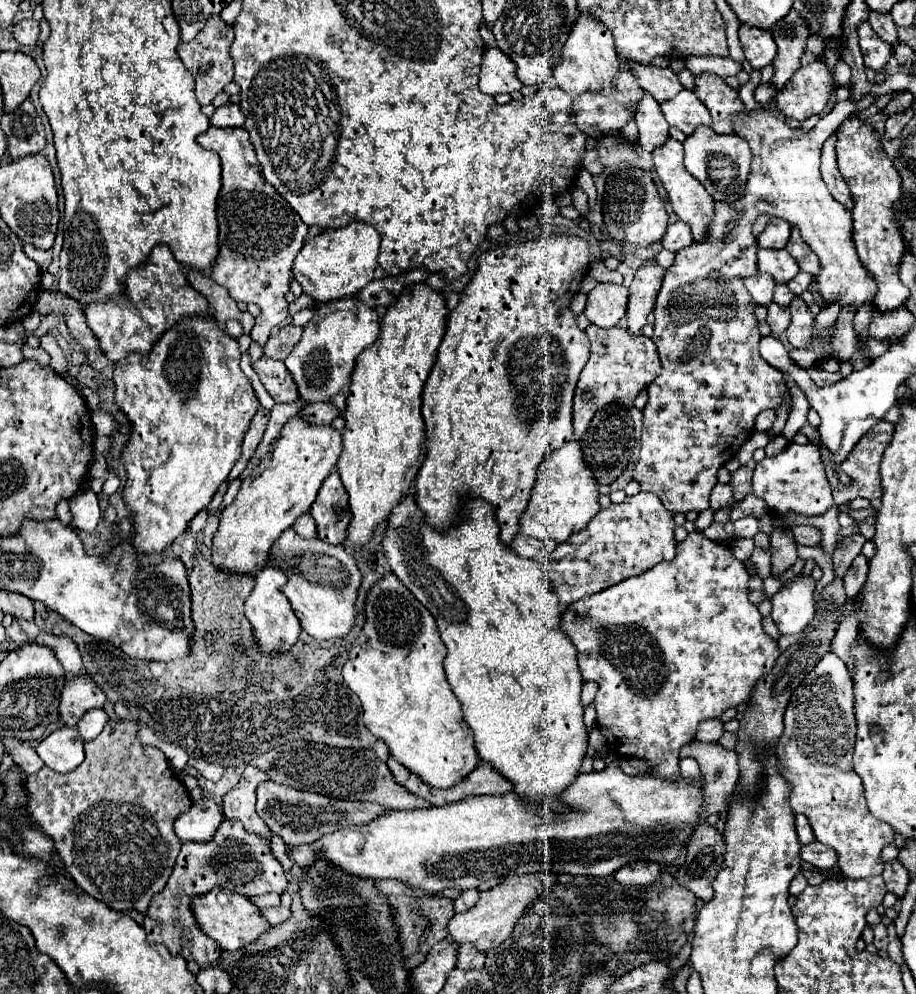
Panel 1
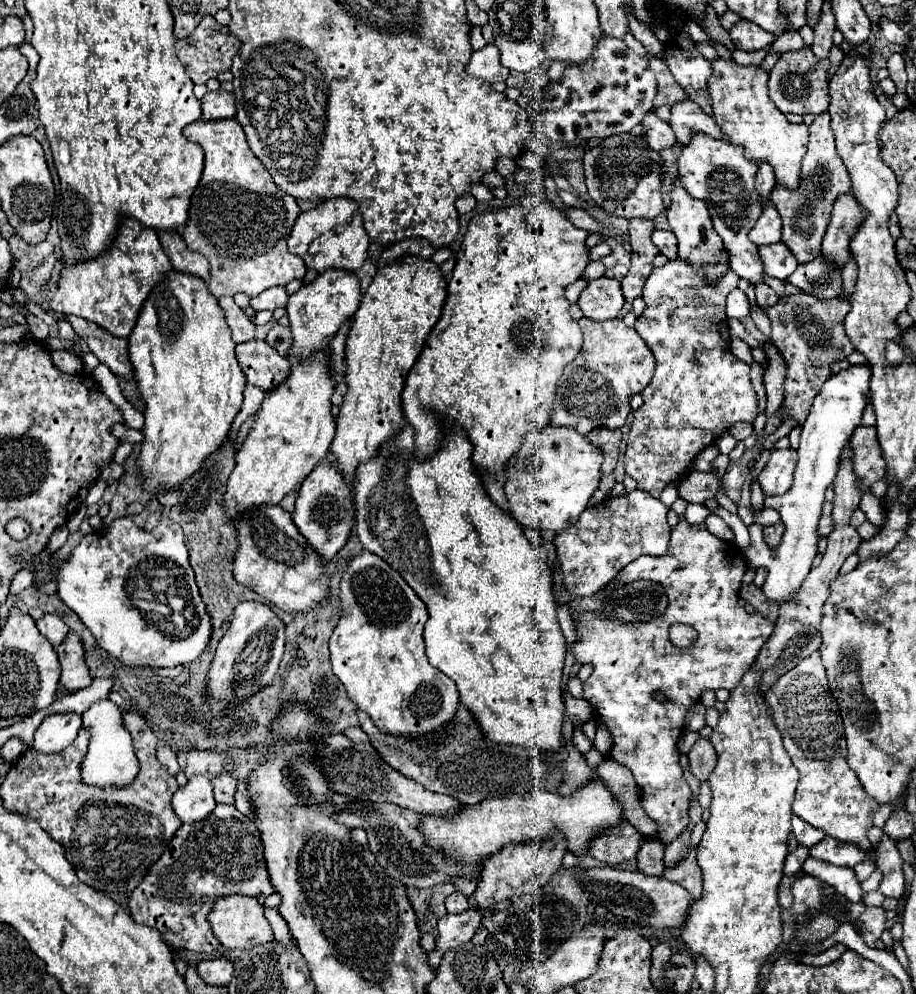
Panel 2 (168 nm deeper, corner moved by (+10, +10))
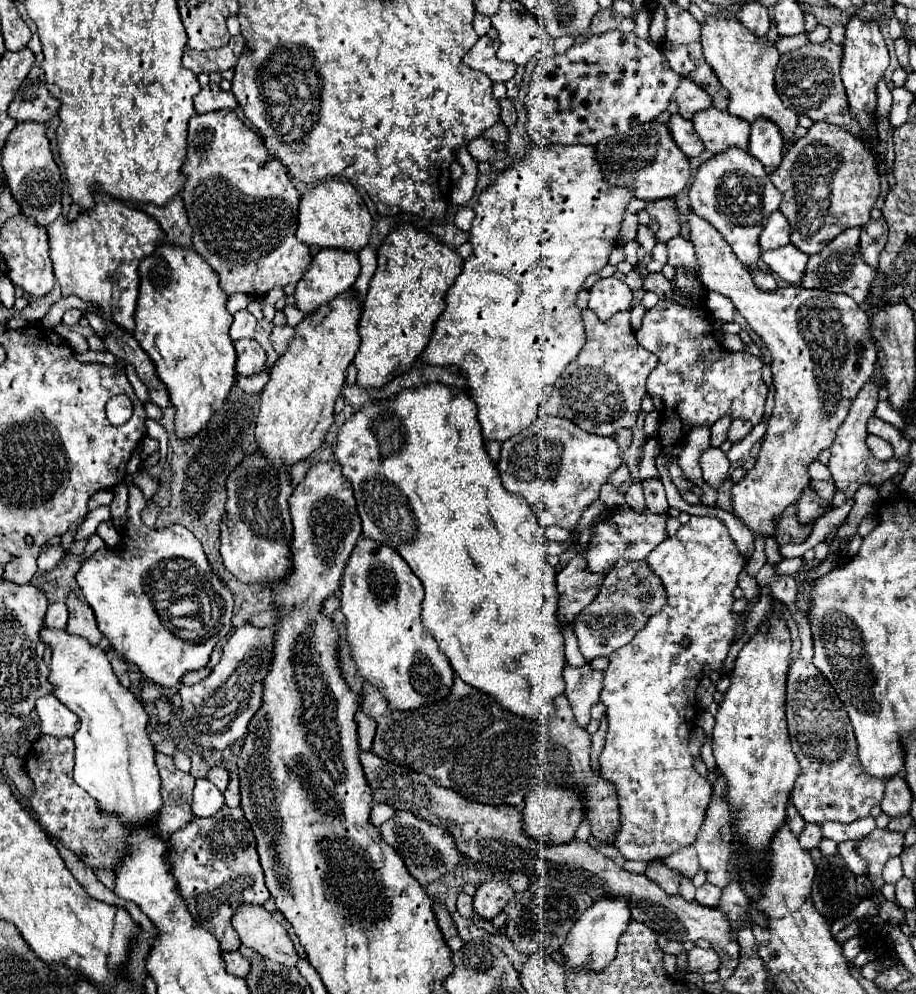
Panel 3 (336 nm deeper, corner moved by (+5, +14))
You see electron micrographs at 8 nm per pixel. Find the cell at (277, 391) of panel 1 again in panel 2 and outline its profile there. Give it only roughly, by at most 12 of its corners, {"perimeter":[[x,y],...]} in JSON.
{"perimeter":[[266,341],[236,345],[246,381],[272,391],[292,365]]}

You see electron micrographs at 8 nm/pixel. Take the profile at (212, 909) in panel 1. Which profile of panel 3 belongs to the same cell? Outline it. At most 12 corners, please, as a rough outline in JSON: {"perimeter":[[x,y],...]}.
{"perimeter":[[241,905],[233,927],[263,959],[295,967],[289,933],[261,905]]}

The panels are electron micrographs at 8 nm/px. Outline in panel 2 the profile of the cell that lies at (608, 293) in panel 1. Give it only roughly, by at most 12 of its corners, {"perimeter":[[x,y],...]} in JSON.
{"perimeter":[[610,277],[588,283],[578,305],[584,317],[618,317],[624,295]]}

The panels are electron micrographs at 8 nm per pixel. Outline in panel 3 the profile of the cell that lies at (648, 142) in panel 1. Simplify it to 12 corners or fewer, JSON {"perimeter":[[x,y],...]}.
{"perimeter":[[673,115],[669,125],[677,147],[687,157],[705,151],[691,121]]}

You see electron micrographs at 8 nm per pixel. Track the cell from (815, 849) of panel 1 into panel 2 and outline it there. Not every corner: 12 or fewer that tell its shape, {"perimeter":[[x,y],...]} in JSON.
{"perimeter":[[824,837],[810,847],[810,857],[854,867],[864,853]]}

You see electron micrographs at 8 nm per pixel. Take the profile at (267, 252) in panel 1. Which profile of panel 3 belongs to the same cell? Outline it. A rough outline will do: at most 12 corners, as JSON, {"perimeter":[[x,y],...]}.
{"perimeter":[[235,111],[189,119],[191,245],[227,295],[311,261],[299,193]]}

